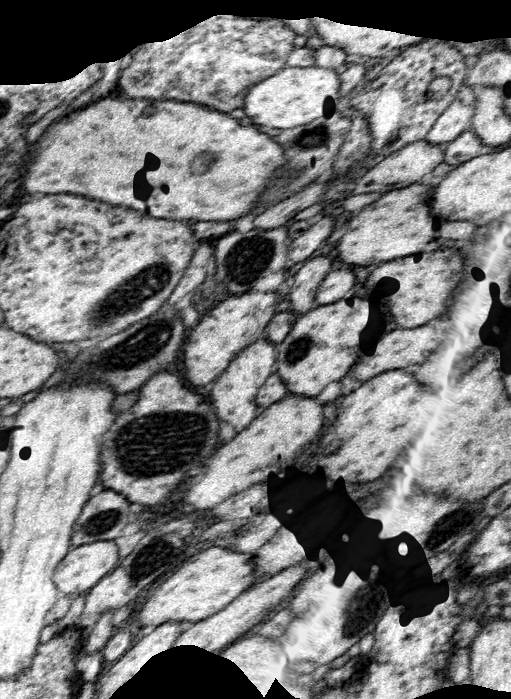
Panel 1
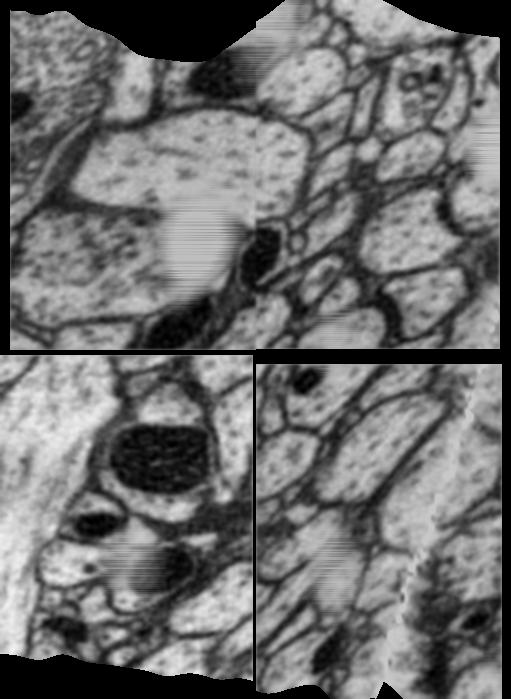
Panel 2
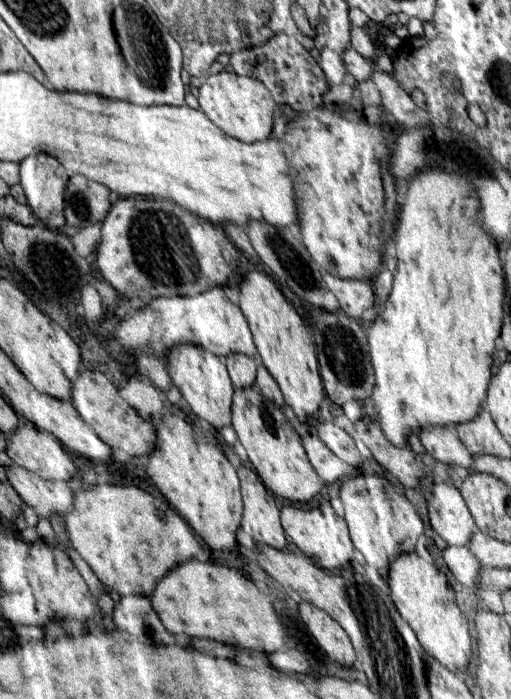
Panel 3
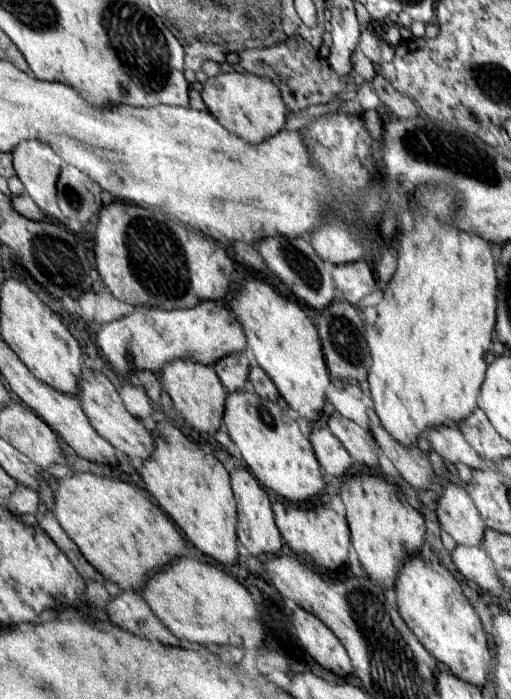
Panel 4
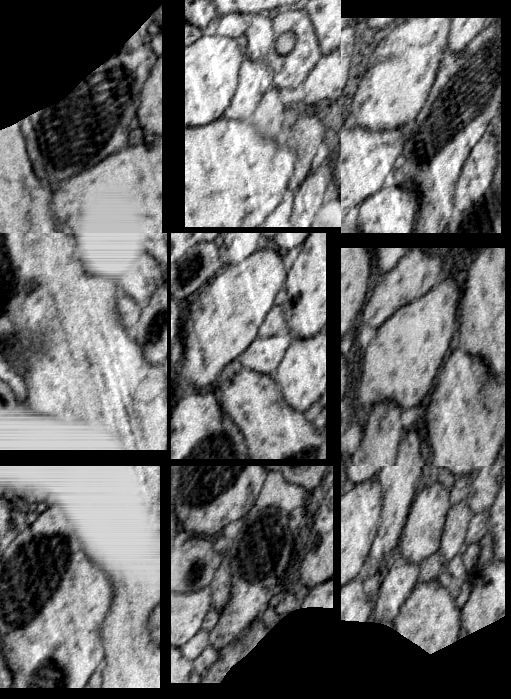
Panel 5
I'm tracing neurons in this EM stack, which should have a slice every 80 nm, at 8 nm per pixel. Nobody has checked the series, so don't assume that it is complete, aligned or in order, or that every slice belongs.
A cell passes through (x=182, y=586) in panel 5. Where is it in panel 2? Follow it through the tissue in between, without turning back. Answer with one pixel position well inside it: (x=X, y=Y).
(x=97, y=518)

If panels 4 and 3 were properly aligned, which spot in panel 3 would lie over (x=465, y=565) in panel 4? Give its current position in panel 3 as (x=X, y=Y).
(x=456, y=564)

